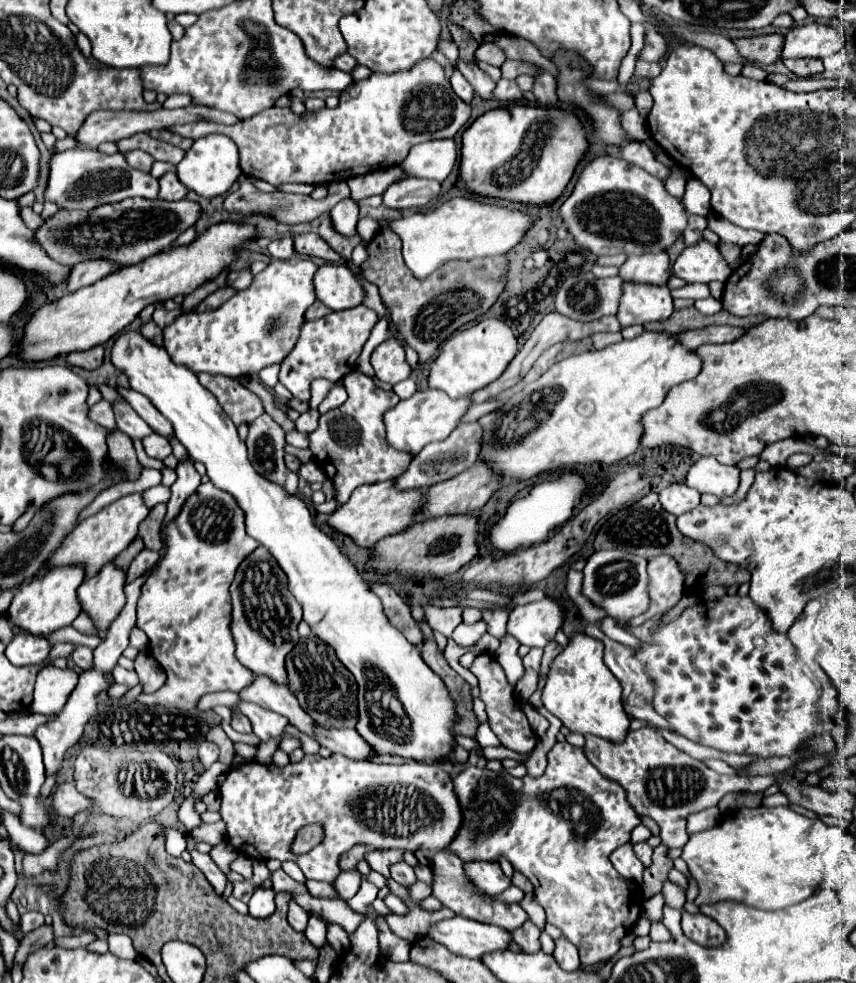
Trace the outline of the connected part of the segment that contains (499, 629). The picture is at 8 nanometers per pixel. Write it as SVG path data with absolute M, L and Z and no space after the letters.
M482 610L482 620L488 626L488 634L492 634L498 640L506 636L506 620L508 620L506 610Z

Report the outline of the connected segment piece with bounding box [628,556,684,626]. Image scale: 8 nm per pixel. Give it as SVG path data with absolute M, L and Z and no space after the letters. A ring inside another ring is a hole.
M672 556L648 560L648 596L652 604L644 614L628 620L628 626L640 626L654 614L666 614L680 602L680 590L684 592L684 574Z

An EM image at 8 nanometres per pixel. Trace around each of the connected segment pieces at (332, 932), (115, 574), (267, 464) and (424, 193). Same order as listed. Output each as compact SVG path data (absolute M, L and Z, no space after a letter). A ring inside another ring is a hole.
M328 924L326 940L332 944L332 948L334 948L338 954L346 952L346 948L348 948L348 934L344 932L344 928L342 928L340 924Z
M112 562L104 564L100 572L96 572L78 588L82 608L92 616L94 626L100 632L106 632L106 628L116 620L122 610L124 584L126 572L122 568L116 568L116 564Z
M262 414L250 424L248 430L248 458L258 474L264 474L268 480L284 486L290 494L294 494L298 486L298 474L290 472L284 464L286 444L276 442L286 442L284 430L268 414Z
M406 178L398 184L392 184L384 192L384 206L408 210L424 208L440 194L440 182L426 178Z

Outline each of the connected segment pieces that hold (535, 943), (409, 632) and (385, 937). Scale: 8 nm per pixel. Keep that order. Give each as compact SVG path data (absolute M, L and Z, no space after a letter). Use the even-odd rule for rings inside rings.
M530 920L512 932L512 942L518 944L522 952L538 952L540 950L538 938L540 938L540 930Z
M372 582L370 584L370 590L382 600L382 606L384 606L384 614L386 618L390 620L390 624L394 628L398 628L408 642L412 642L414 646L422 646L422 632L418 630L416 626L416 620L410 616L410 608L406 606L406 602L396 594L396 590L386 584L386 582Z
M384 916L376 918L376 928L378 928L378 938L380 938L380 952L392 962L409 961L411 943L392 933Z

